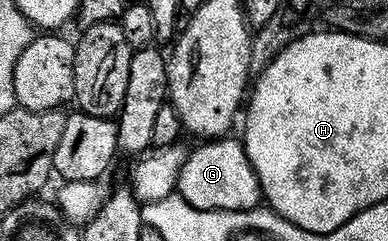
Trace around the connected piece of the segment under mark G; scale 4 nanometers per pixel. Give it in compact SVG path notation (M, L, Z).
M225 135L219 139L208 139L197 149L191 148L188 157L182 163L178 172L175 192L190 207L202 211L214 211L215 209L252 209L261 204L262 194L258 175L250 163L250 159L244 150L243 140Z

